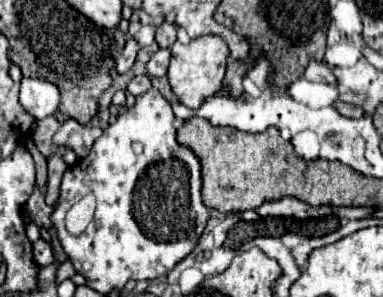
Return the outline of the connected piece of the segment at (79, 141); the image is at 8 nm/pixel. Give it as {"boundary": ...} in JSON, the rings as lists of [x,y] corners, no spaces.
{"boundary":[[[68,119],[68,121],[64,121],[62,127],[56,131],[54,143],[60,145],[60,147],[64,145],[64,147],[68,147],[68,149],[74,149],[74,153],[76,153],[80,159],[84,159],[84,157],[90,153],[94,141],[96,141],[100,135],[102,135],[102,129],[100,129],[100,127],[86,127],[86,125],[80,125],[80,123],[74,121],[74,119]]]}

